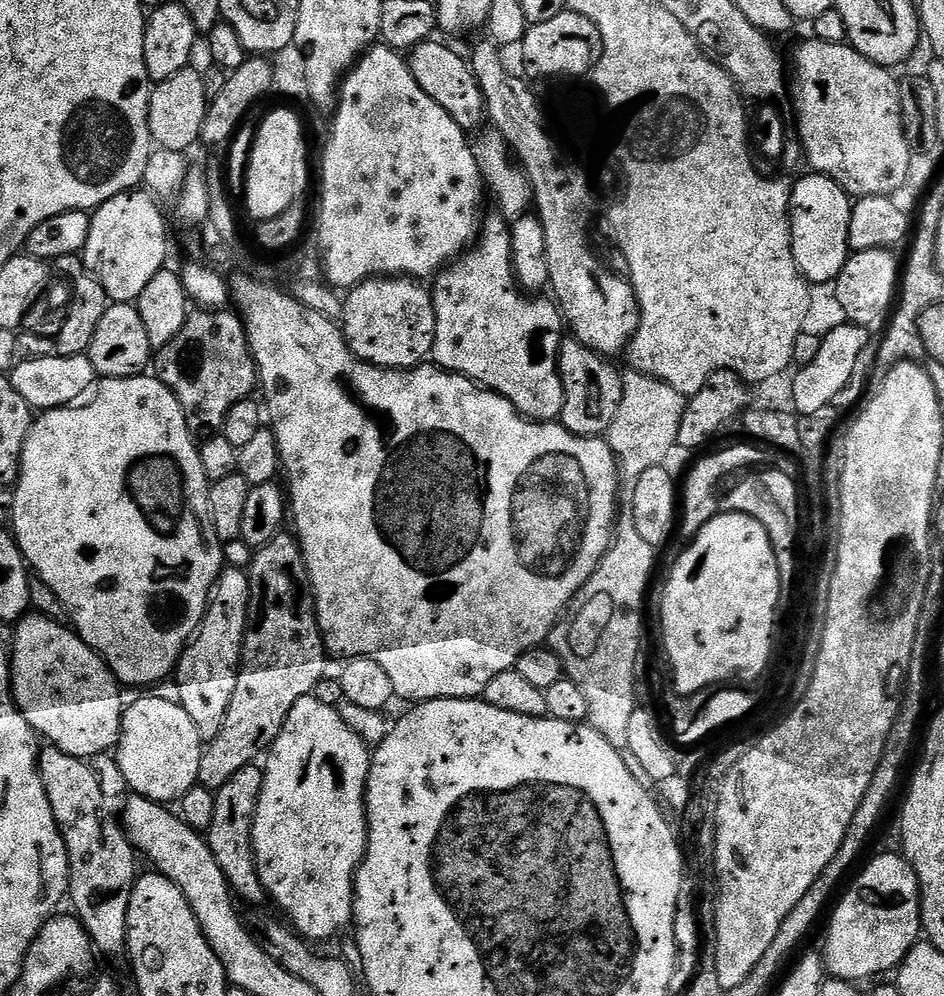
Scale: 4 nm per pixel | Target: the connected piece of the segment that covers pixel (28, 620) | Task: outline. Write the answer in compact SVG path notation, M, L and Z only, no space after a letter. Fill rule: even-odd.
M29 614L15 625L16 637L10 643L10 663L12 695L16 697L16 706L26 722L30 722L37 737L45 741L48 739L51 747L81 758L111 753L120 742L120 723L124 717L121 685L103 658L71 627L64 626L59 620L47 620L39 614Z

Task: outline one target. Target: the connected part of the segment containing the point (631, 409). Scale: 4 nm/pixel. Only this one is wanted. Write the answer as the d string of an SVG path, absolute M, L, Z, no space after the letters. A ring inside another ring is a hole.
M635 370L625 371L622 379L622 402L618 406L614 422L610 422L606 439L616 456L621 481L631 486L638 478L642 478L642 474L646 474L646 470L661 467L672 448L677 447L678 426L682 426L686 398L678 390L674 390L674 386Z

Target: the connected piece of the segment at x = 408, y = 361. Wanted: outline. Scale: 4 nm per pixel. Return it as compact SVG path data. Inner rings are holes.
M412 278L364 280L342 300L344 340L357 360L380 368L421 367L431 357L435 325L431 291Z

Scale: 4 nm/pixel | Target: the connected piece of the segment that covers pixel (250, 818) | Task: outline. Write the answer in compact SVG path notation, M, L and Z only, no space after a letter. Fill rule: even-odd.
M248 764L242 770L238 770L238 774L234 774L234 778L226 781L216 792L214 822L210 822L206 833L210 850L214 854L214 858L218 858L218 866L222 866L222 874L228 879L229 888L239 899L241 896L248 904L260 904L263 900L266 900L266 893L256 869L256 855L252 849L252 827L254 826L256 807L258 806L258 798L263 785L264 773L256 764Z

